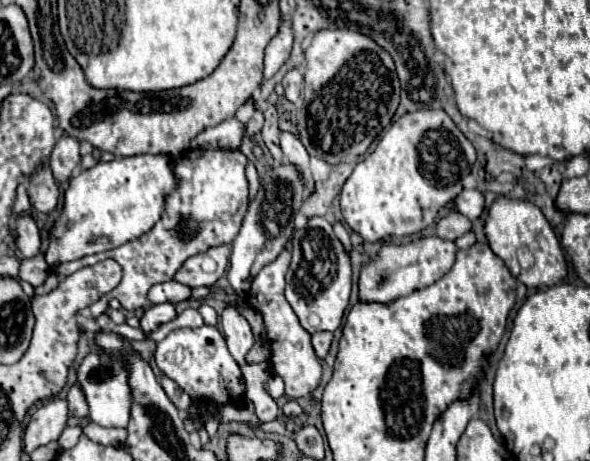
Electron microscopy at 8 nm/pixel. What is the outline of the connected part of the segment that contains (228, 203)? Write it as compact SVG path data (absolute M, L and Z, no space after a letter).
M189 150L185 152L177 162L175 162L175 174L179 178L179 186L167 196L165 200L165 212L163 218L143 236L137 240L131 240L119 248L93 254L93 256L83 256L73 262L65 262L55 266L45 284L35 288L35 294L47 294L61 280L71 276L75 270L85 268L85 264L95 264L97 260L113 258L119 262L123 268L123 280L115 290L105 294L101 302L89 306L81 314L89 320L95 320L99 314L105 312L107 302L111 298L117 298L125 310L139 310L147 304L147 292L153 284L167 282L173 278L173 272L181 268L181 264L199 252L209 250L211 246L221 246L231 242L239 228L241 220L247 212L249 198L247 198L247 176L245 176L245 166L247 166L247 156L241 150Z

